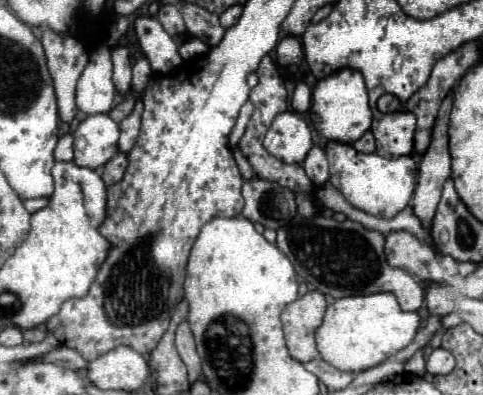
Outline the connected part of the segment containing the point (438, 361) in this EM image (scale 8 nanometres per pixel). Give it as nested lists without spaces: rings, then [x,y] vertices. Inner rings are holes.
[[[437,348],[431,352],[431,356],[427,358],[427,372],[431,372],[433,376],[439,374],[449,374],[455,368],[455,358],[449,350],[445,348]]]

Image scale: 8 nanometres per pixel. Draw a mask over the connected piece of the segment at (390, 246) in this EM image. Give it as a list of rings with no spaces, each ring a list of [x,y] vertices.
[[[391,232],[385,244],[385,256],[391,266],[405,268],[421,282],[441,282],[445,272],[433,248],[409,232]]]

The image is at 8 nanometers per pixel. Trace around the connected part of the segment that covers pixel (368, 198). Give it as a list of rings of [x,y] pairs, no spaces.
[[[329,142],[325,152],[329,160],[329,182],[335,186],[335,176],[339,176],[337,188],[355,208],[373,216],[393,218],[397,212],[409,206],[417,178],[417,163],[411,156],[391,160],[379,154],[359,154],[351,144],[343,142]]]

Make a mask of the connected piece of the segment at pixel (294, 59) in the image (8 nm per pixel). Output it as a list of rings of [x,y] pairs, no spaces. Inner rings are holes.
[[[285,36],[285,38],[277,44],[275,52],[277,52],[277,62],[279,62],[281,66],[301,64],[301,60],[303,60],[303,46],[301,46],[299,38],[295,38],[295,36]]]

